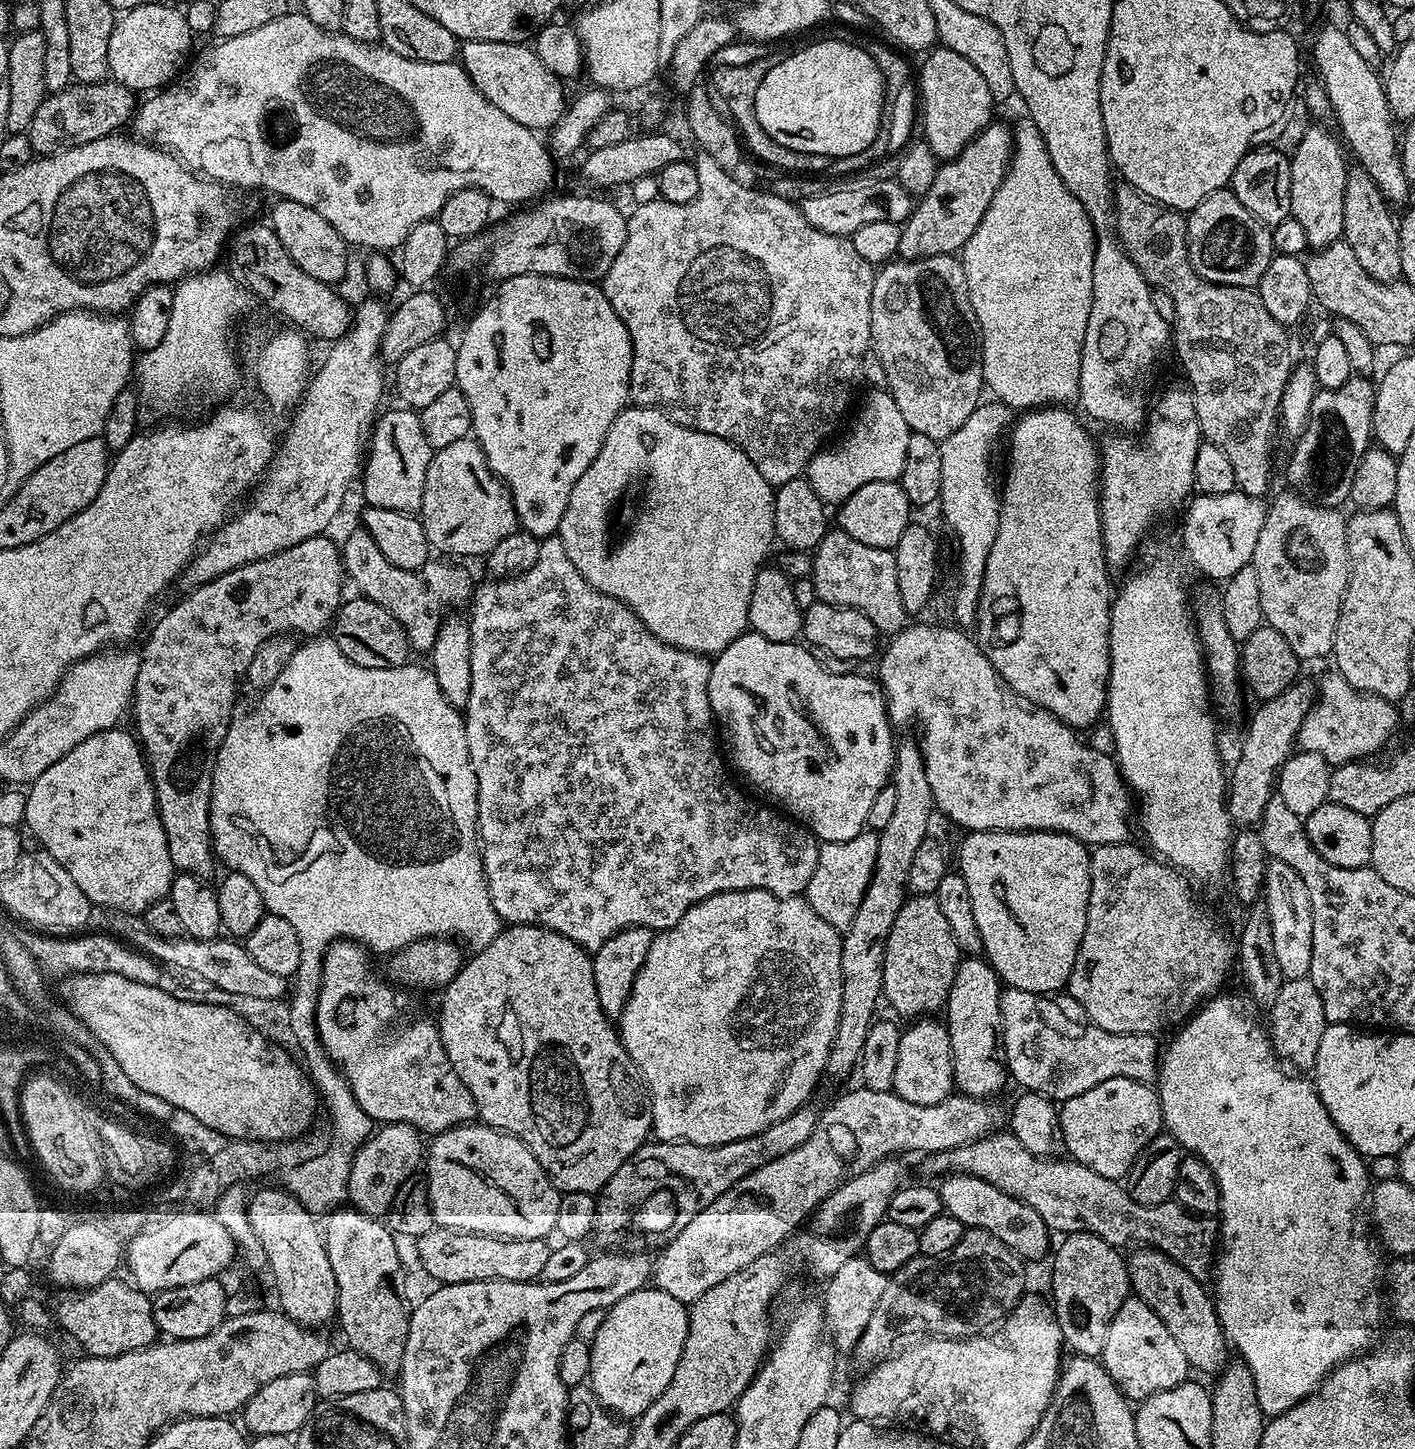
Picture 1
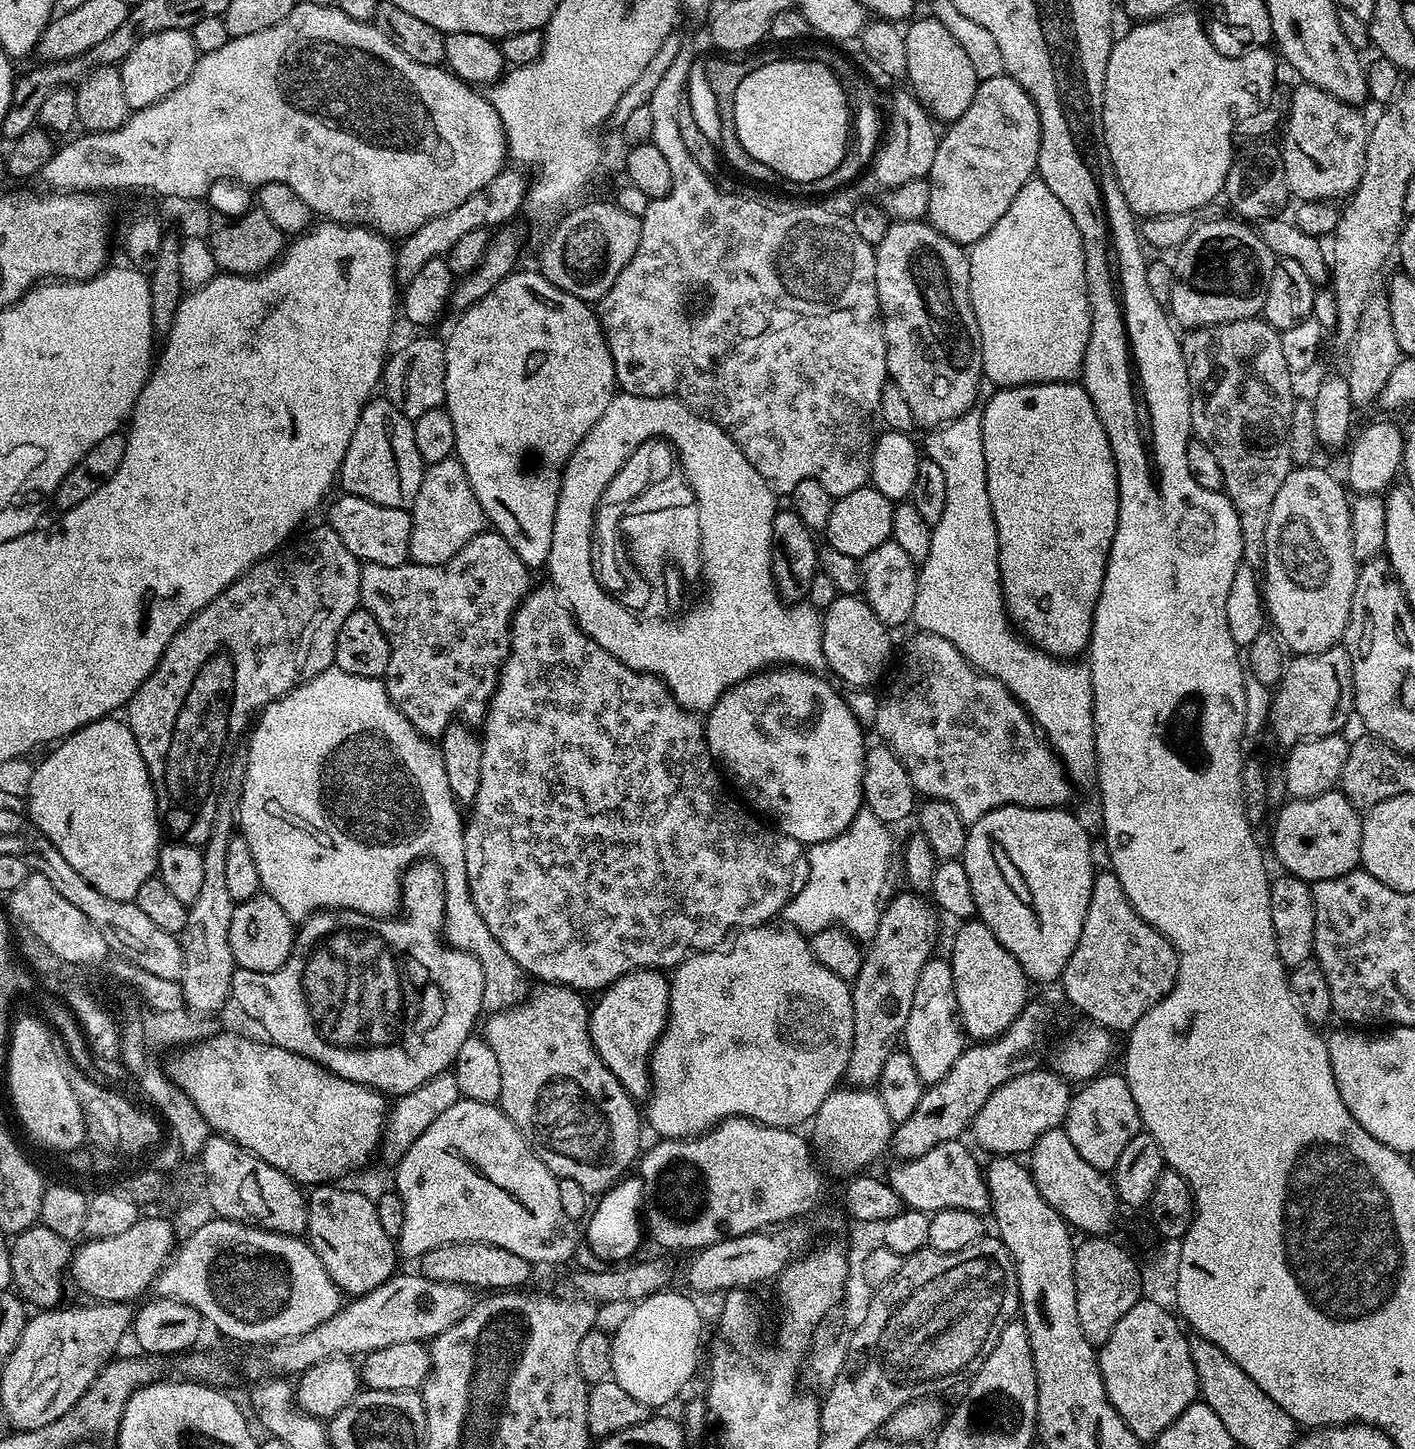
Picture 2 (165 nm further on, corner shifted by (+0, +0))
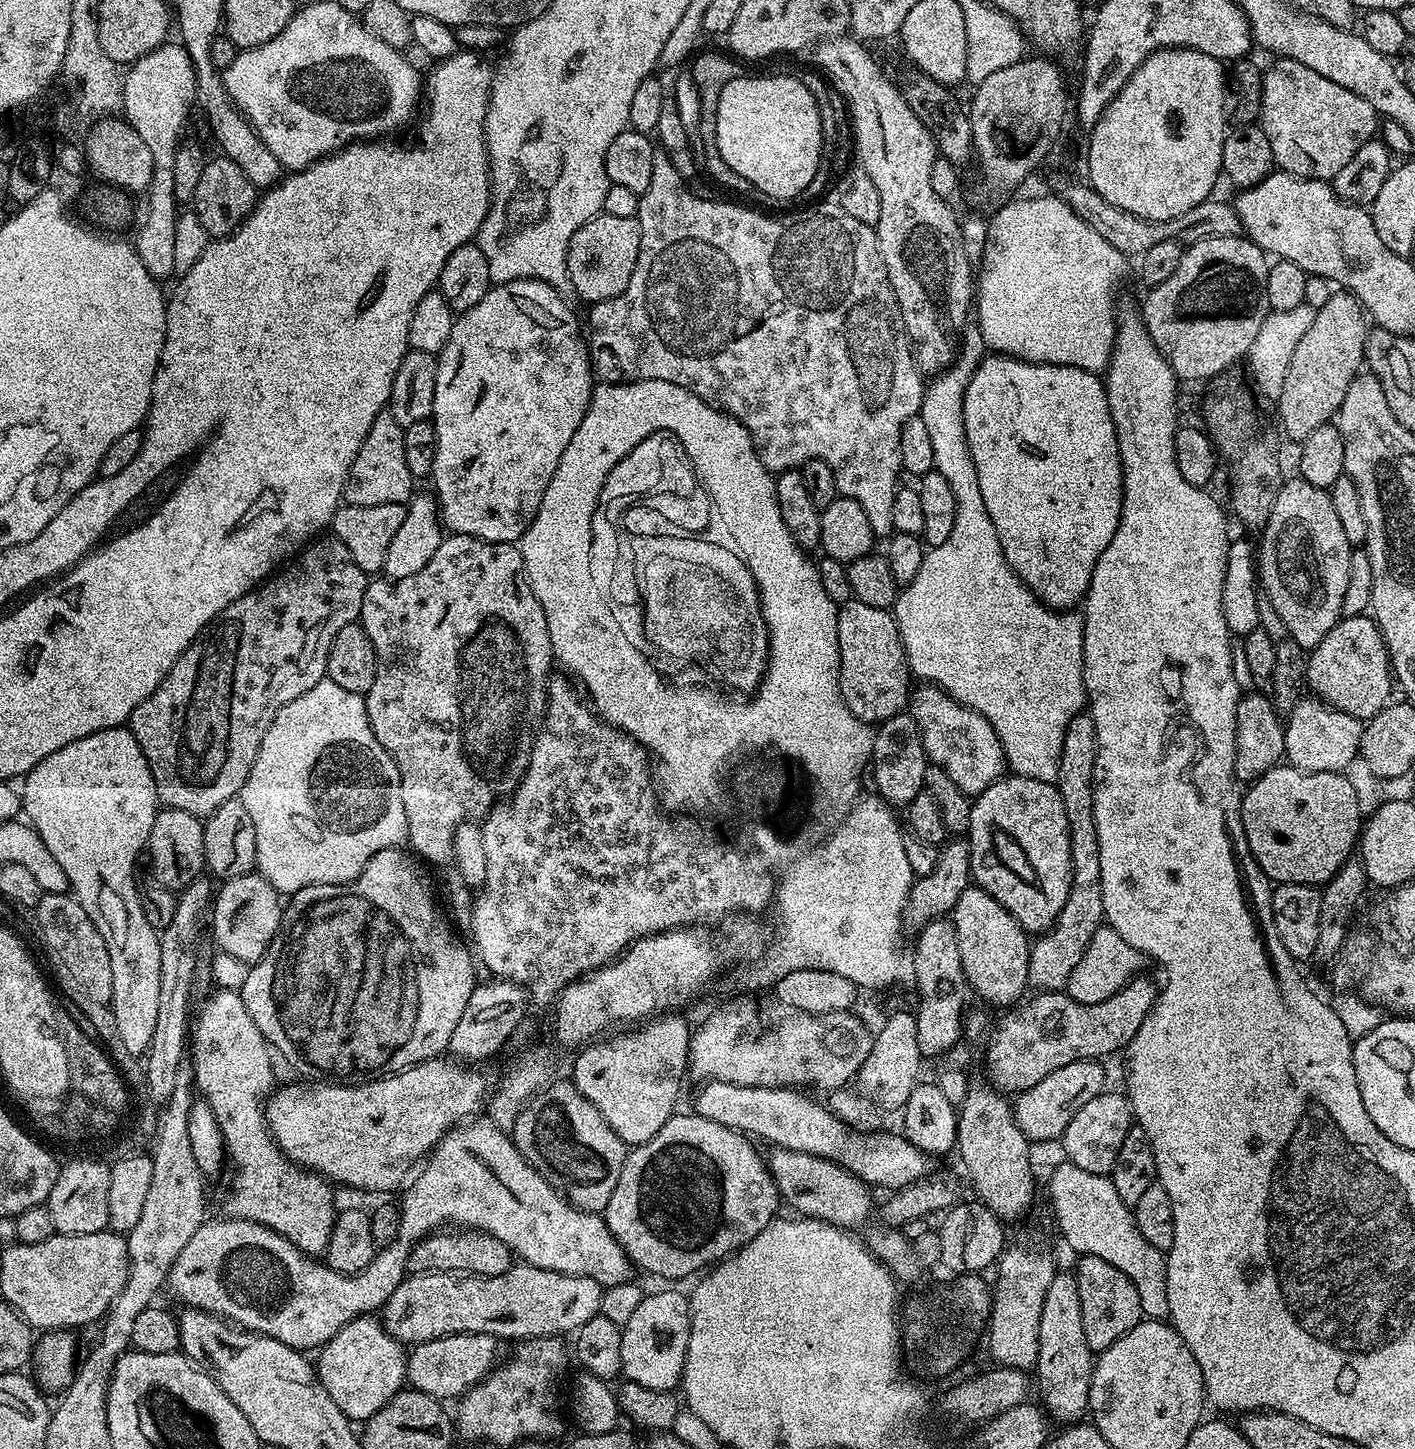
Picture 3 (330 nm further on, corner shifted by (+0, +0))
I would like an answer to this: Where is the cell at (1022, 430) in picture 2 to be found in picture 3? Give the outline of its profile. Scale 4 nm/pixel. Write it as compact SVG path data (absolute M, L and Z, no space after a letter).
M988 354L976 367L966 386L962 418L966 426L966 442L970 446L970 458L974 458L974 470L978 470L978 487L982 489L982 502L986 502L986 514L990 514L990 522L994 522L994 530L998 534L998 542L1002 546L1002 554L1006 562L1012 567L1014 574L1018 574L1020 581L1043 604L1057 610L1075 609L1088 595L1094 566L1098 558L1102 558L1102 550L1110 546L1110 538L1114 538L1114 530L1118 530L1124 501L1124 471L1104 380L1097 373L1087 372L1074 366L1032 364L1029 360L1016 360L1013 356Z

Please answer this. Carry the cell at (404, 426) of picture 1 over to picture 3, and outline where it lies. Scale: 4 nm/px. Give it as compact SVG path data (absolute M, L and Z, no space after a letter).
M383 411L374 418L374 426L370 426L370 434L366 434L366 442L362 442L362 450L358 450L358 458L350 466L350 474L344 483L344 504L354 506L382 506L383 504L407 505L414 495L414 478L410 474L410 466L406 466L406 453L402 446L404 428L390 411Z

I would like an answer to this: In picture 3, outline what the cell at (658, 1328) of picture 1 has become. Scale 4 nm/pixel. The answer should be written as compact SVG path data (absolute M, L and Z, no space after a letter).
M651 1292L644 1297L644 1301L634 1310L630 1322L622 1325L622 1366L623 1375L627 1379L638 1382L638 1386L650 1386L650 1390L671 1392L681 1383L686 1362L686 1350L690 1342L690 1300L680 1292Z

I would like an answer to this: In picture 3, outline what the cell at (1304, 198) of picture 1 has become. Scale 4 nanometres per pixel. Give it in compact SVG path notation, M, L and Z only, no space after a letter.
M1277 59L1276 64L1266 68L1262 98L1258 109L1258 127L1270 138L1270 150L1275 167L1281 172L1289 172L1307 180L1331 180L1338 170L1358 154L1358 150L1367 140L1373 139L1378 132L1378 113L1366 98L1358 98L1358 94L1350 94L1346 86L1338 86L1338 82L1330 82L1330 78L1322 78L1322 74L1314 74L1310 66L1297 60Z

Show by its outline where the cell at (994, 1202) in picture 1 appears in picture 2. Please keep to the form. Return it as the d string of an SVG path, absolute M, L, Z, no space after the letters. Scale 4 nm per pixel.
M961 1139L939 1143L916 1159L897 1161L893 1165L886 1174L886 1181L907 1207L929 1214L942 1209L962 1209L982 1214L991 1207L982 1166Z

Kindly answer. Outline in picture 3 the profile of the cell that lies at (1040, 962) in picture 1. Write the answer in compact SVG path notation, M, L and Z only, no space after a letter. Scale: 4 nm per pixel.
M1015 774L1001 776L972 800L966 839L970 846L972 880L978 887L1000 902L1025 932L1047 932L1058 918L1062 906L1066 906L1066 898L1070 898L1072 885L1070 830L1066 822L1066 806L1062 806L1062 798L1056 785Z

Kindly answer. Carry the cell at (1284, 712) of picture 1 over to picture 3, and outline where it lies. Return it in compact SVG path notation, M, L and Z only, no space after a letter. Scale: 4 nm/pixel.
M1371 615L1345 616L1306 656L1306 688L1321 704L1337 708L1361 722L1372 720L1393 699L1394 677L1388 647Z

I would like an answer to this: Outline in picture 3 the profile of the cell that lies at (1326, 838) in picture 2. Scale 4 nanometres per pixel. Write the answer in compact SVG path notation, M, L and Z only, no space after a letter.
M1277 766L1262 774L1243 789L1240 802L1246 842L1269 880L1276 884L1323 886L1353 855L1362 831L1360 796L1338 772L1299 772L1291 766Z

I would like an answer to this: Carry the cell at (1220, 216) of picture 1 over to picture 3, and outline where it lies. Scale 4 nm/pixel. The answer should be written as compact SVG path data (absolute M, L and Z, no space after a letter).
M1243 235L1231 236L1230 238L1206 238L1185 247L1182 254L1182 262L1178 262L1178 270L1174 270L1174 274L1170 274L1170 278L1166 278L1166 282L1147 289L1146 295L1148 297L1144 300L1142 319L1146 330L1150 334L1150 338L1154 342L1154 346L1158 346L1158 350L1166 358L1168 365L1174 370L1177 381L1211 381L1212 377L1227 373L1231 369L1228 368L1231 364L1236 364L1239 360L1241 363L1247 357L1250 346L1254 346L1254 338L1258 338L1258 330L1262 330L1262 322L1266 322L1270 311L1268 299L1266 298L1266 278L1268 277L1269 267L1270 260L1266 253L1252 240L1245 238Z

